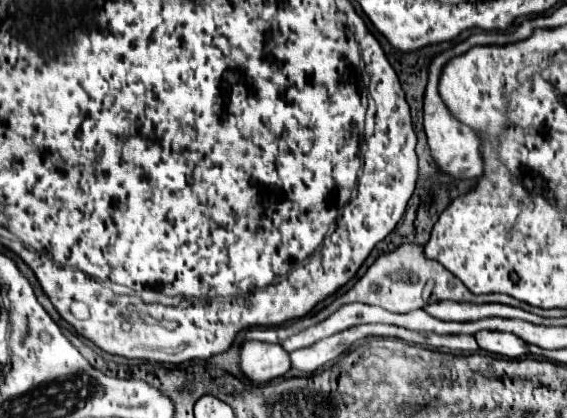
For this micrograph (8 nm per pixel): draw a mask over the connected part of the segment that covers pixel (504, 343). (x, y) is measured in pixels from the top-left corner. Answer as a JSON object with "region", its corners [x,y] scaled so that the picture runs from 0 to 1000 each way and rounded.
{"region":[[[845,792],[845,797],[838,797],[838,811],[841,811],[848,835],[855,835],[862,844],[873,844],[873,849],[884,849],[884,854],[915,859],[915,854],[933,844],[929,821],[922,811],[915,811],[912,801],[901,801],[901,797]]]}

